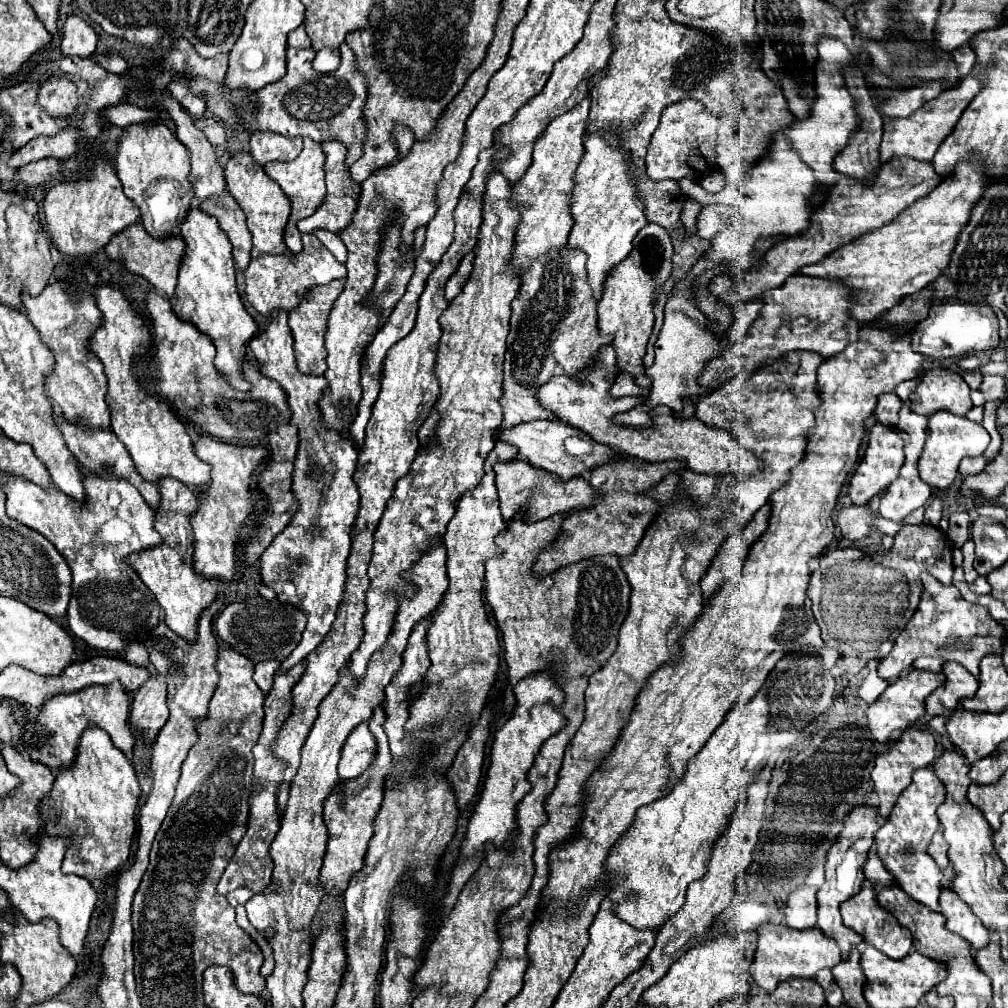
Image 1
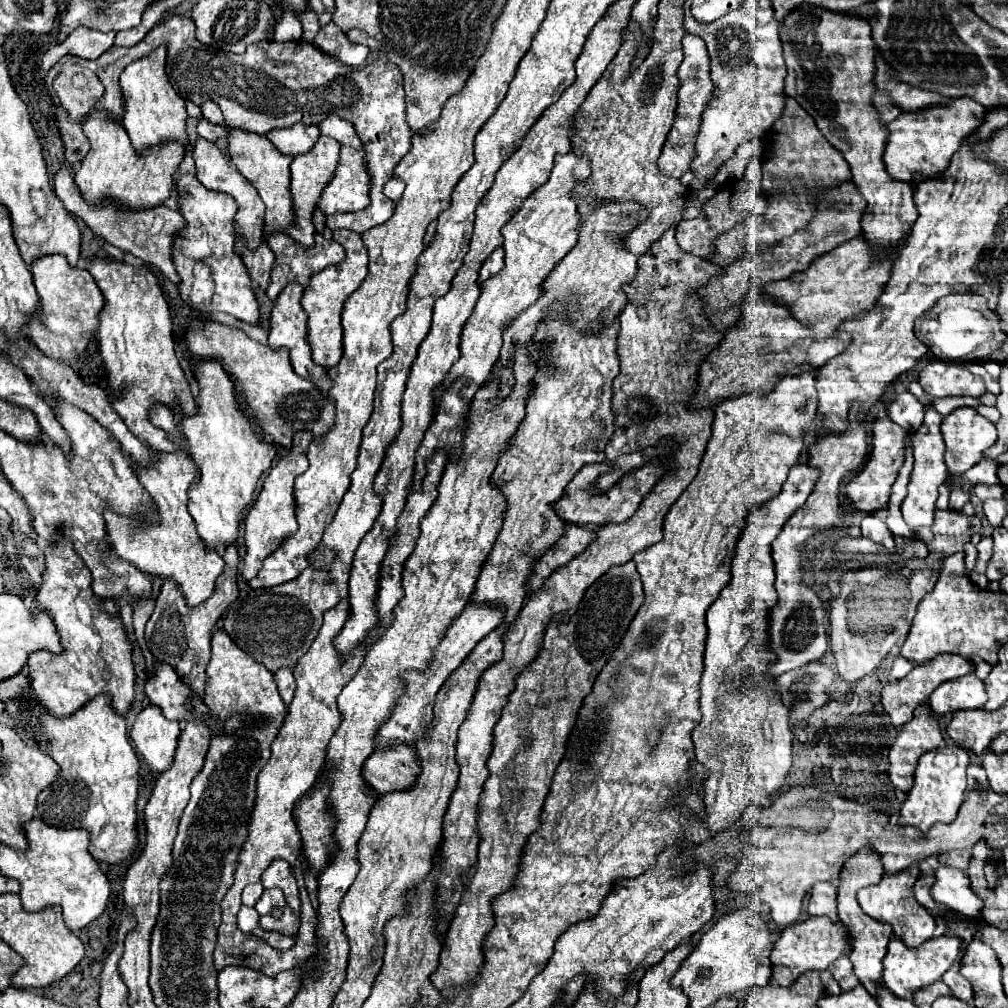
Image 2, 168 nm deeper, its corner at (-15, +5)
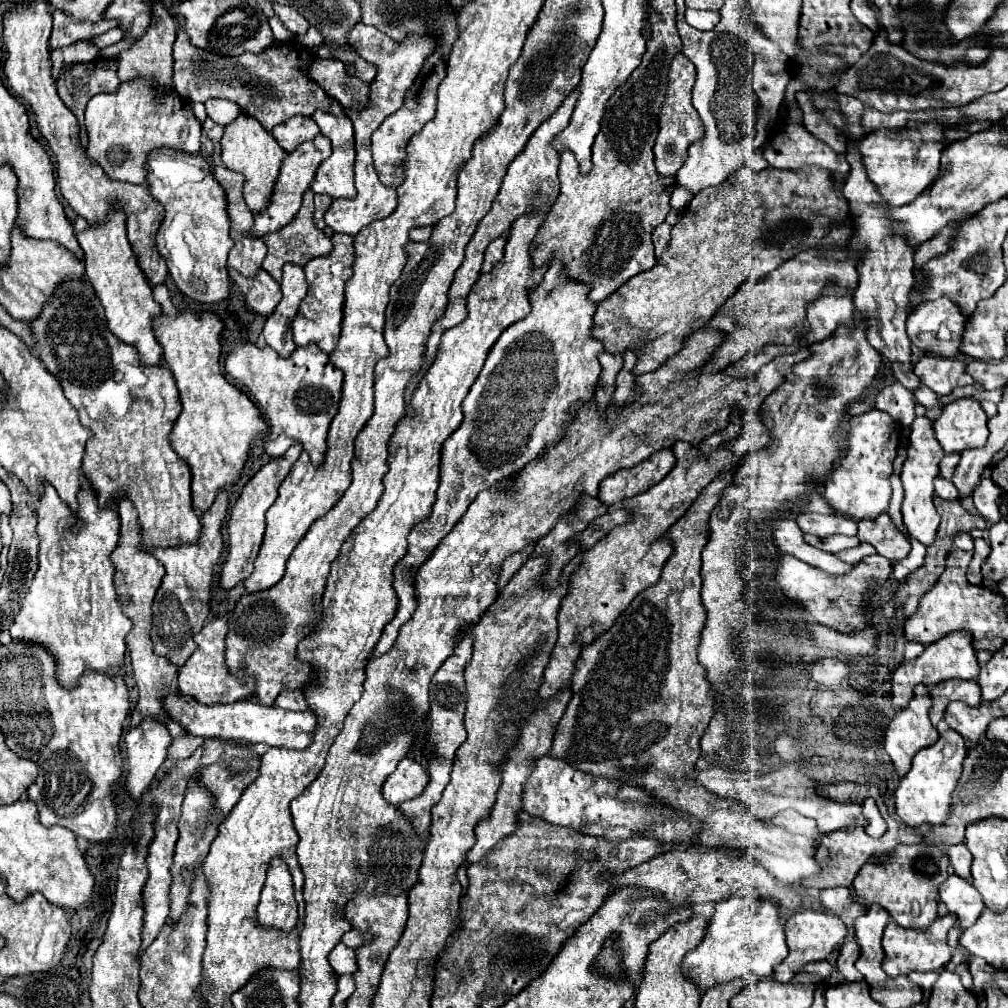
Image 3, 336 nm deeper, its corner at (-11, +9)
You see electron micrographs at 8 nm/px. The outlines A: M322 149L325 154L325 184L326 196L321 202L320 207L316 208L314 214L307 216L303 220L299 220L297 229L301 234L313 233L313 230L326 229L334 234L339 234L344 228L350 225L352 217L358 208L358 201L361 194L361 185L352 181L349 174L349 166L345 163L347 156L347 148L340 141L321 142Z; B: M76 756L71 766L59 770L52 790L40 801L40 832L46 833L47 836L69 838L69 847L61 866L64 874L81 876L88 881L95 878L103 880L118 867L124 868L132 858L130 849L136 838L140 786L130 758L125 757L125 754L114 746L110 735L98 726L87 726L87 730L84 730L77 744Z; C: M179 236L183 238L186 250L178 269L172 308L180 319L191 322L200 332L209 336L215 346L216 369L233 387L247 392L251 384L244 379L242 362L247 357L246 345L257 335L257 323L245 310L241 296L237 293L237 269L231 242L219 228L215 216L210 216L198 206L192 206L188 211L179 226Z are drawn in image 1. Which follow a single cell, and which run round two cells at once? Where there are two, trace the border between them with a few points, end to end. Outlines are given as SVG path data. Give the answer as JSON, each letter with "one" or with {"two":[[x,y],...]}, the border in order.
{"A":"one","B":"one","C":"one"}

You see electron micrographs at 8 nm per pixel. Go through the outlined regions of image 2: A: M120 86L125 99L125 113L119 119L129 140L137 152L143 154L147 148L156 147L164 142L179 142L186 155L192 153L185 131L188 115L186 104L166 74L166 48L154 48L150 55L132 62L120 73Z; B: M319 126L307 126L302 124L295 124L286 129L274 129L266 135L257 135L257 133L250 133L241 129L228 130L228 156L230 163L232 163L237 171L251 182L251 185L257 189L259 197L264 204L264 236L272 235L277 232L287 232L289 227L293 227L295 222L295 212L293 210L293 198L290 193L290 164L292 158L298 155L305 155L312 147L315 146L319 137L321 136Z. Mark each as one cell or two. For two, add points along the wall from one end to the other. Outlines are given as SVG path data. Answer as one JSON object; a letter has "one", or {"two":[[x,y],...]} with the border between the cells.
{"A":"one","B":{"two":[[266,135],[280,152],[291,158]]}}

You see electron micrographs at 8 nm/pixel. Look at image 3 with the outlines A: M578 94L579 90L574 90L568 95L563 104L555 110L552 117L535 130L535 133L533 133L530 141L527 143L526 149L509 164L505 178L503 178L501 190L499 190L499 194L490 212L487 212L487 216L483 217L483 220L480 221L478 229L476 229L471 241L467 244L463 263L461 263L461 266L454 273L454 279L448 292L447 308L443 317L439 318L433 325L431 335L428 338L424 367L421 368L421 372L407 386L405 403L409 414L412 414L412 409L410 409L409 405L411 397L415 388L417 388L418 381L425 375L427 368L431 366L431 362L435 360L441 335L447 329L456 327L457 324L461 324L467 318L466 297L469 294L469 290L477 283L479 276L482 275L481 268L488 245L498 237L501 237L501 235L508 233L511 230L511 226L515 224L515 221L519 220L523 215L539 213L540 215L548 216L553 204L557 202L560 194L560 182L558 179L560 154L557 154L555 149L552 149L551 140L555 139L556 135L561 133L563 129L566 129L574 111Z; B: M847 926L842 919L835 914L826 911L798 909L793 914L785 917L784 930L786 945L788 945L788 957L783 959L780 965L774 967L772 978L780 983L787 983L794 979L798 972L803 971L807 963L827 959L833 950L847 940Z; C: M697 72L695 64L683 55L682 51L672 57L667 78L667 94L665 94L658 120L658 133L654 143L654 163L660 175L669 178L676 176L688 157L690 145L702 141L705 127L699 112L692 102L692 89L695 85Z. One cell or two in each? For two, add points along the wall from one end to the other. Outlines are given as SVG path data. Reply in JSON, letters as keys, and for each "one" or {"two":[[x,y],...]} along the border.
{"A":"one","B":"one","C":"one"}

